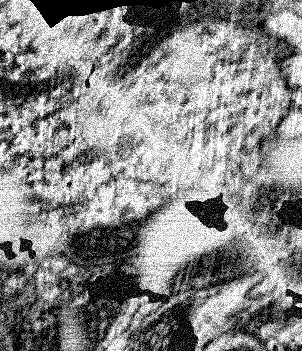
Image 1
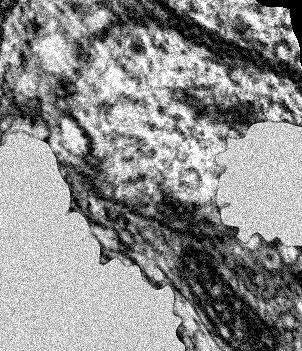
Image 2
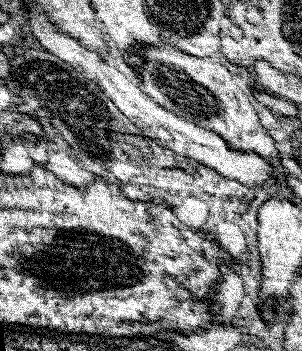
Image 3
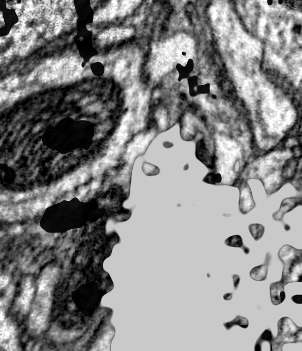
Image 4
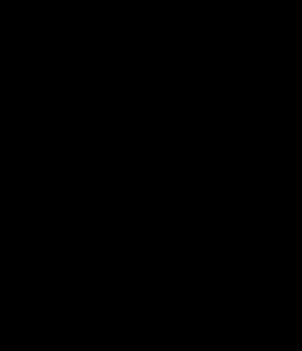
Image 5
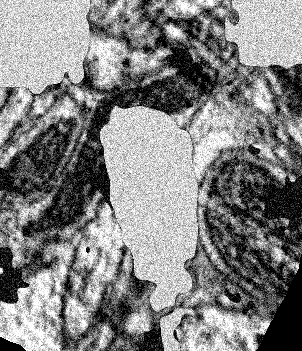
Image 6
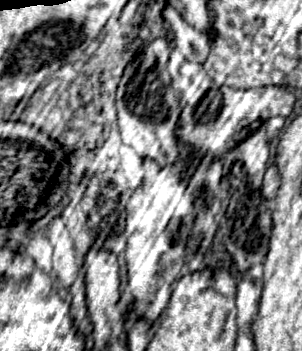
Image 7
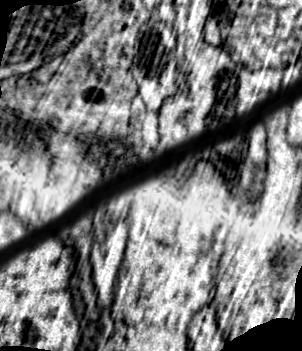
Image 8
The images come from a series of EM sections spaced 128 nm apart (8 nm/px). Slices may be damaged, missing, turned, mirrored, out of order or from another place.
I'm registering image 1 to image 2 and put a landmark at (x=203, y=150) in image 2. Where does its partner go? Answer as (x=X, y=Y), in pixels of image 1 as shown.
(x=109, y=174)

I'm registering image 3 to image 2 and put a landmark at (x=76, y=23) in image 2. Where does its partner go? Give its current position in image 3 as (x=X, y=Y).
(x=270, y=337)

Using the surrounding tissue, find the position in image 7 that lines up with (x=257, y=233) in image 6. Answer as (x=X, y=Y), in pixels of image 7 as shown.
(x=18, y=183)

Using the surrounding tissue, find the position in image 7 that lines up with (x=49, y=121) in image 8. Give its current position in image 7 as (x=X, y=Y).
(x=34, y=149)

